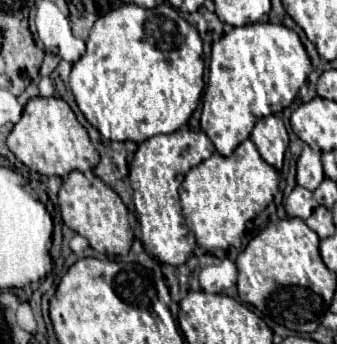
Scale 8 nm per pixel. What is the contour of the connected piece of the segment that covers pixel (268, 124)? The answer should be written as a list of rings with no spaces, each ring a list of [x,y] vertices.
[[[270,115],[270,117],[258,119],[250,139],[256,143],[262,159],[268,165],[282,169],[284,153],[288,149],[288,133],[286,133],[286,127],[280,117]]]

